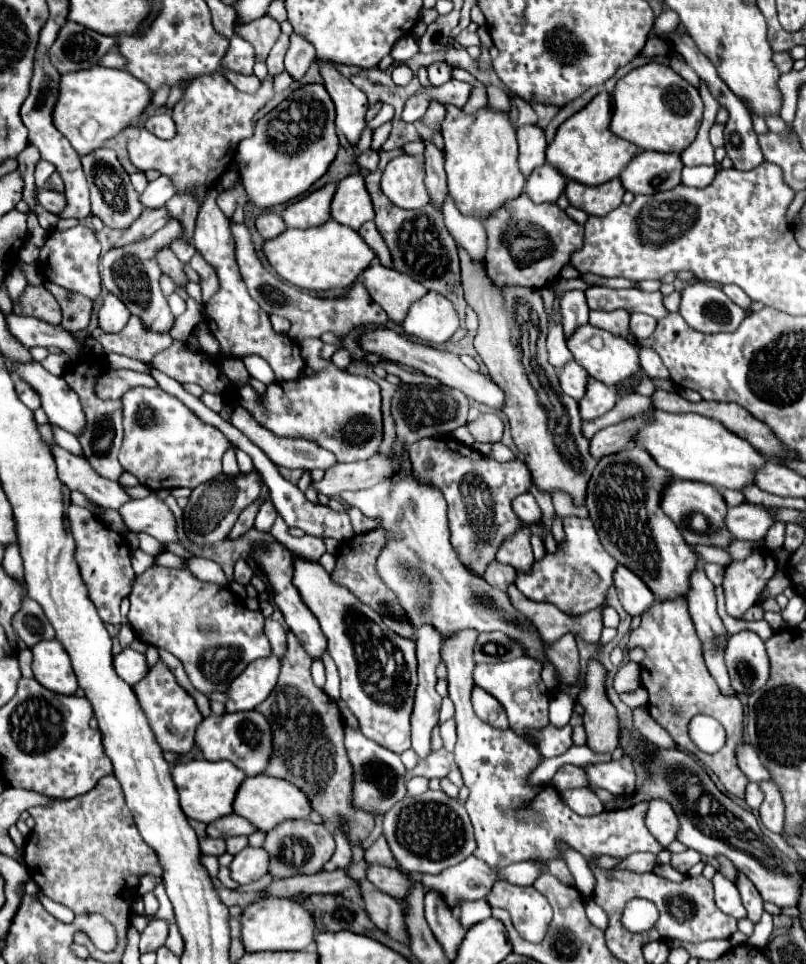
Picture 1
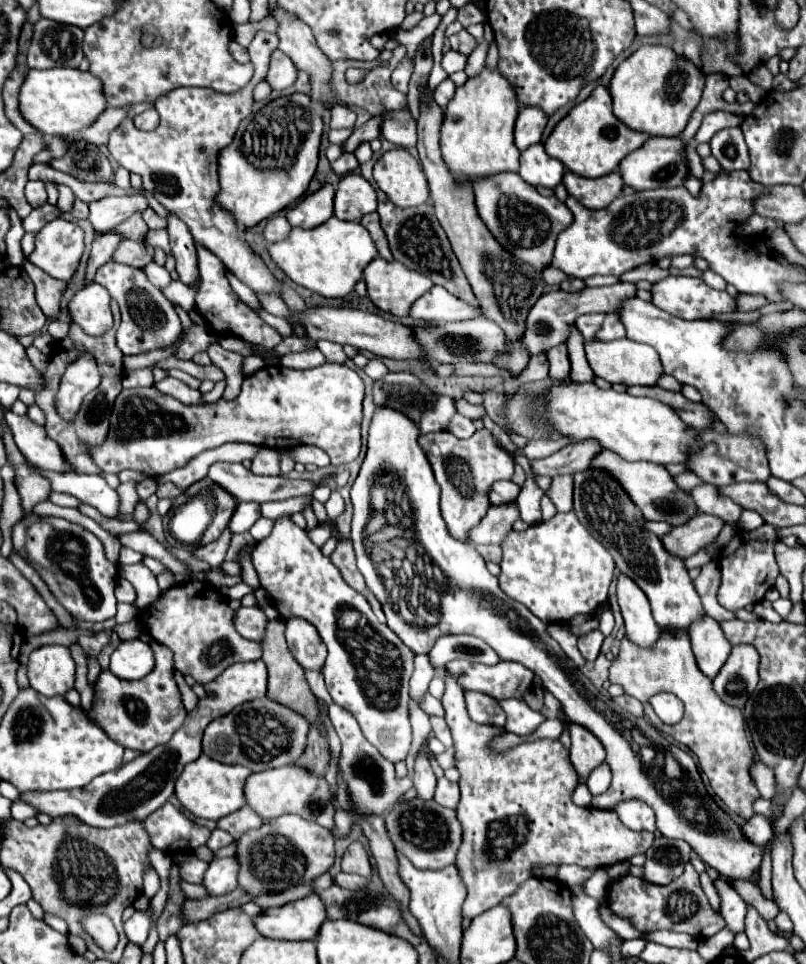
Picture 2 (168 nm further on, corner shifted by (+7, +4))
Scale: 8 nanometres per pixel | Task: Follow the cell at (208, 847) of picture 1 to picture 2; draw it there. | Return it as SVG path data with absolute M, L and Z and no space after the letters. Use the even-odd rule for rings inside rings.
M165 803L161 809L151 813L143 821L143 829L147 831L153 847L171 851L173 843L181 841L179 849L183 853L193 853L197 847L205 845L211 835L207 827L191 823L173 803Z

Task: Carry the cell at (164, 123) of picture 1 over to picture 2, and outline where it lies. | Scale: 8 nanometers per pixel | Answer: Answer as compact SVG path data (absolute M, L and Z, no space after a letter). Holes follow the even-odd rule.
M147 109L147 111L143 111L141 115L137 115L133 121L135 121L135 127L137 127L137 129L141 129L141 131L151 131L151 129L155 129L155 127L159 125L159 115L157 115L155 109Z

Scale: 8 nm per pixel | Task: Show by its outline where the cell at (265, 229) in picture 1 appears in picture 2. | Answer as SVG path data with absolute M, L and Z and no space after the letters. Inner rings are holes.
M277 213L277 215L273 215L273 217L267 221L267 225L265 225L265 229L263 229L263 235L265 235L265 239L267 239L269 243L275 243L275 241L287 239L289 233L291 233L291 229L293 229L293 227L291 227L289 221L285 219L285 215Z

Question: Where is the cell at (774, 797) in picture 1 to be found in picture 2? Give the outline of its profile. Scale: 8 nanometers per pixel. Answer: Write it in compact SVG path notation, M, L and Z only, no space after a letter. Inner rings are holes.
M753 815L745 825L741 825L741 833L753 845L765 845L773 835L771 823L767 823L767 819L763 819L761 815Z

